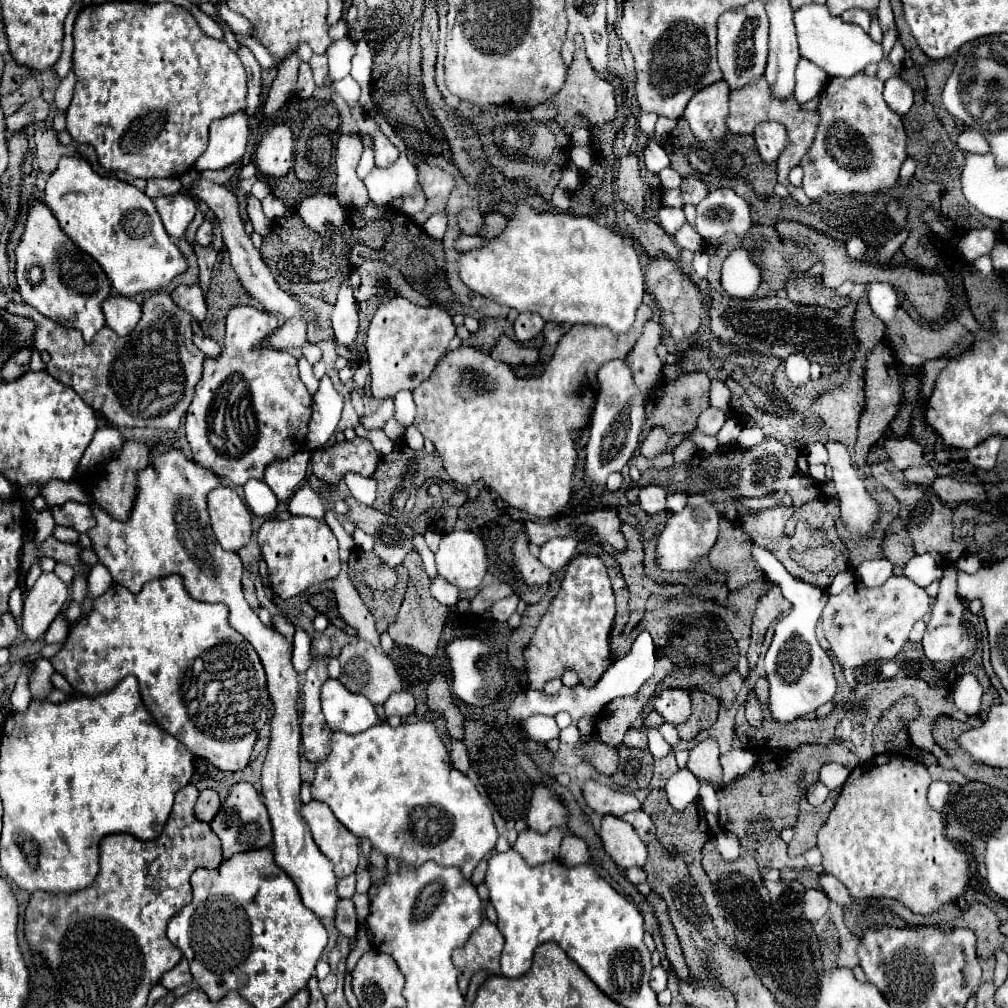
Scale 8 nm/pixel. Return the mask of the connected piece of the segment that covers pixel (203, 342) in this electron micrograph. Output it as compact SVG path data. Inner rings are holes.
M193 335L193 343L207 355L207 357L219 357L219 353L221 353L221 347L213 341L213 339L209 339L209 337L199 337L199 335Z

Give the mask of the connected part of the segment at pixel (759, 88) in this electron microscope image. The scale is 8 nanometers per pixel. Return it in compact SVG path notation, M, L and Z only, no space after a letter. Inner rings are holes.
M761 77L761 79L753 81L751 85L743 87L743 91L739 89L739 91L733 91L733 93L731 93L731 97L729 97L729 115L727 115L727 129L729 129L731 133L751 135L753 129L755 129L755 125L761 123L761 121L779 121L779 123L783 123L783 127L787 129L789 145L787 145L787 149L785 149L787 153L783 153L783 155L779 157L779 161L777 161L777 169L779 169L777 181L783 183L783 185L789 189L789 195L791 195L791 197L795 197L801 205L807 205L807 207L809 207L813 201L811 201L801 189L795 189L793 185L789 185L787 175L789 175L789 169L791 169L791 167L799 165L799 159L805 155L807 147L811 145L813 135L815 135L817 125L819 125L819 115L817 115L815 111L803 111L803 109L797 105L795 97L783 99L783 101L773 99L773 97L771 97L771 87L767 85L765 77Z

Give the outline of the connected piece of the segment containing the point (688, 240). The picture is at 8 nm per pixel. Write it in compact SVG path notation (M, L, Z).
M688 222L685 223L680 231L677 231L675 241L681 245L681 249L690 250L692 252L697 252L704 247L704 240Z

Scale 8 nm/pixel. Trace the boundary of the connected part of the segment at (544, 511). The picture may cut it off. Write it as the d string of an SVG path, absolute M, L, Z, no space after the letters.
M641 305L631 331L623 335L615 335L607 331L607 327L573 325L559 341L551 361L545 367L545 373L537 379L521 379L507 363L495 361L479 349L459 347L443 357L433 375L413 391L417 405L415 427L435 445L447 475L455 483L468 487L475 481L485 481L485 485L511 507L540 519L552 518L569 503L573 489L573 467L577 463L575 435L583 431L591 419L593 409L585 403L585 399L581 399L585 398L585 387L593 387L593 378L597 378L597 371L606 361L625 357L631 351L649 319L651 309Z

